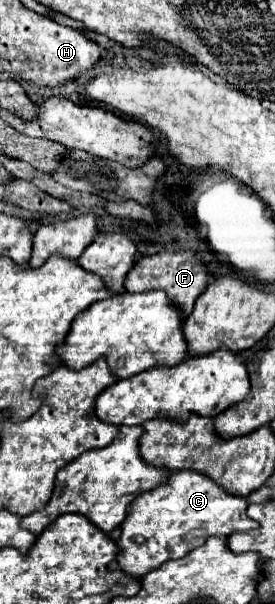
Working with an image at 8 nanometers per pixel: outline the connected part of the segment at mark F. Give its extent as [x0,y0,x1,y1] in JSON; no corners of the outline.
[125,251,209,317]

